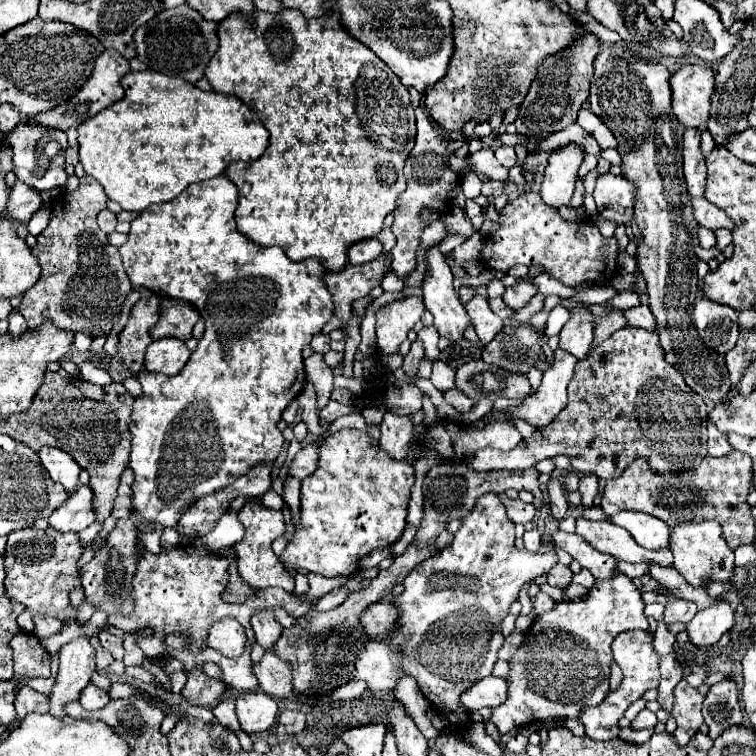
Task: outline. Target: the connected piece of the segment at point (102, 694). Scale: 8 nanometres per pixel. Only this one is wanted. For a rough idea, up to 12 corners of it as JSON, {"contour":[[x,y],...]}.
{"contour":[[93,684],[85,686],[79,702],[87,710],[109,704],[109,694]]}

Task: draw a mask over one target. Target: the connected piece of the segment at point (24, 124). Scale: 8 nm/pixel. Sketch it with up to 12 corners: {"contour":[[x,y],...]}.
{"contour":[[21,118],[13,172],[39,192],[63,186],[67,134]]}

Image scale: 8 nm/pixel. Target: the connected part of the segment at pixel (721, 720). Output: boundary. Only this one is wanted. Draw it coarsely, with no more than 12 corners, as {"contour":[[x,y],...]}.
{"contour":[[733,680],[711,686],[703,718],[715,740],[727,726],[743,722]]}

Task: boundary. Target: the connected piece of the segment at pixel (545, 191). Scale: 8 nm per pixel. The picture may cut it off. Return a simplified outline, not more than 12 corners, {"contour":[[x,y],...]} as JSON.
{"contour":[[567,144],[551,154],[541,198],[569,206],[585,152]]}

